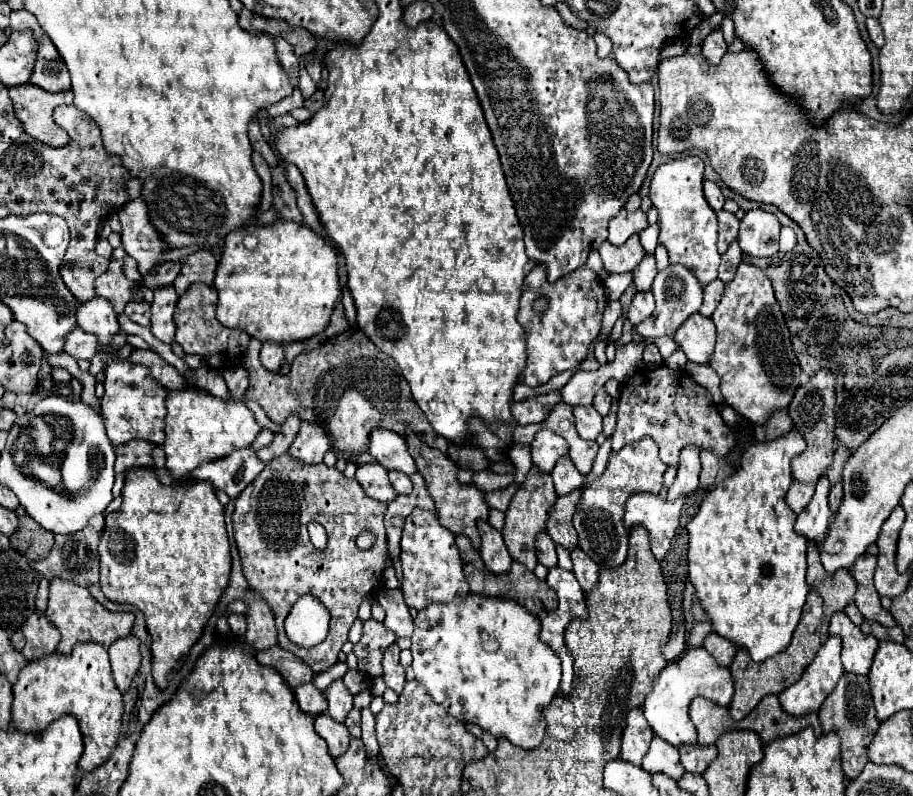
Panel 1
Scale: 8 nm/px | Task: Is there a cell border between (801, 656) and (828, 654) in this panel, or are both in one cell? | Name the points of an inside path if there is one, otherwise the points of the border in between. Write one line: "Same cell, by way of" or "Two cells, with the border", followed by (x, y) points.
Two cells, with the border (778, 695), (789, 686), (795, 684), (795, 682), (800, 681), (807, 666), (815, 659), (823, 642)

